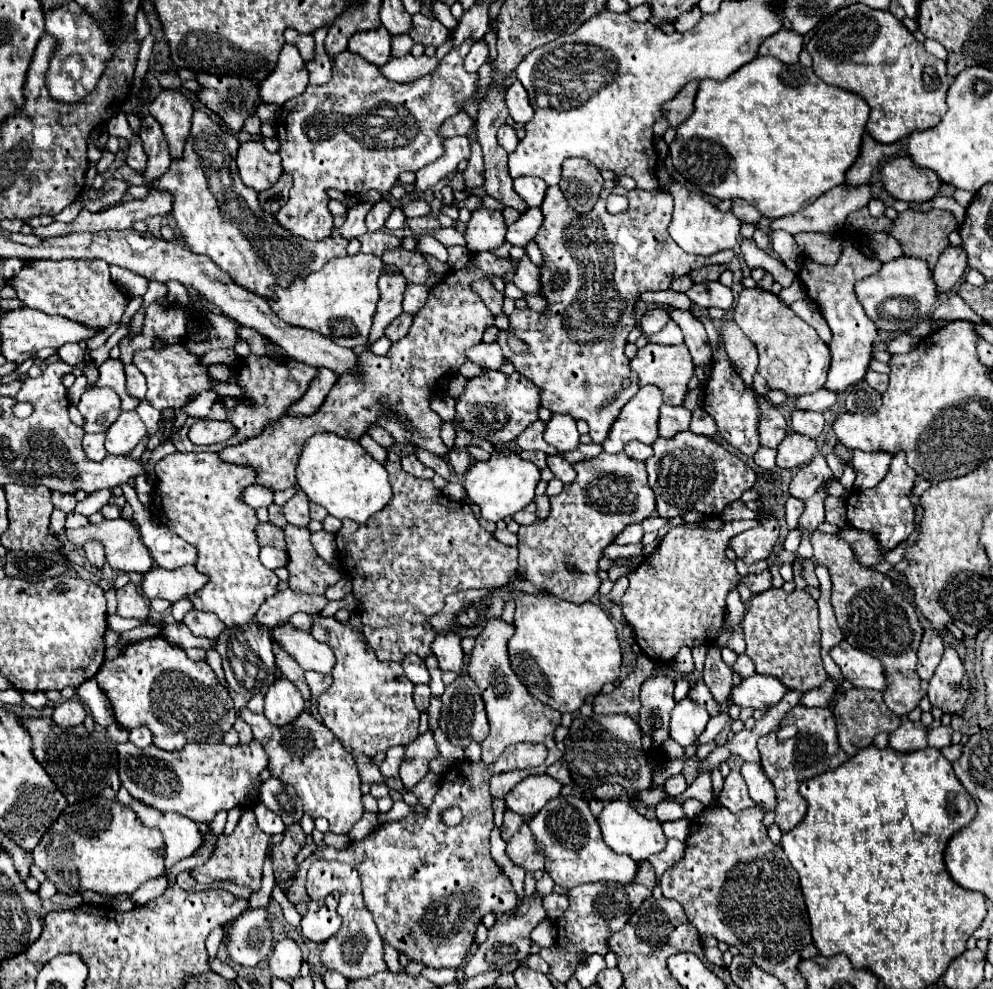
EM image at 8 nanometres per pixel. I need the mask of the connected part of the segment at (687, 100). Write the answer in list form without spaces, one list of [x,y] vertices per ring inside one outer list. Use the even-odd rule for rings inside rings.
[[[698,82],[696,84],[688,84],[688,88],[680,90],[672,100],[668,100],[662,106],[662,116],[668,120],[668,124],[672,128],[680,126],[694,112],[694,96],[696,96],[696,90],[698,90]]]

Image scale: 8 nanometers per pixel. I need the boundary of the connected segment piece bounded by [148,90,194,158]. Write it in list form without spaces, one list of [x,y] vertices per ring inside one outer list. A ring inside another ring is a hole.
[[[162,90],[148,110],[158,120],[168,140],[170,156],[180,158],[182,148],[190,136],[190,124],[194,114],[192,102],[178,90]]]

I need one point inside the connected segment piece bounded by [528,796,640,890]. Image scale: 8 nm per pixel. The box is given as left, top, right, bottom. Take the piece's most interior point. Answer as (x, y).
(568, 834)

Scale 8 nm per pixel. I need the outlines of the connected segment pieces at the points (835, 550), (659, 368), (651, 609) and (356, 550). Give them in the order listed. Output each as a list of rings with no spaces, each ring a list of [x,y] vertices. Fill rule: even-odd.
[[[812,532],[810,542],[814,546],[814,558],[818,564],[826,566],[830,570],[832,576],[832,608],[838,620],[838,626],[842,628],[844,640],[848,644],[852,644],[854,648],[868,652],[872,656],[876,656],[882,666],[884,666],[884,674],[888,678],[888,686],[884,688],[884,702],[888,706],[888,710],[896,716],[904,716],[908,712],[912,712],[920,700],[926,696],[926,688],[922,686],[922,680],[916,672],[916,652],[922,640],[922,626],[918,622],[918,614],[914,610],[914,606],[904,598],[904,594],[892,584],[892,580],[886,574],[874,572],[870,568],[864,568],[860,564],[856,564],[856,556],[850,548],[848,542],[840,540],[834,534],[822,534],[822,532]]]
[[[648,344],[648,346],[638,350],[636,358],[632,358],[630,370],[638,374],[638,386],[654,384],[662,390],[664,404],[680,406],[684,400],[684,394],[688,390],[688,380],[694,374],[694,364],[692,364],[692,358],[688,356],[688,348],[684,348],[684,344],[680,344],[680,346]]]
[[[738,520],[724,522],[720,530],[672,528],[662,538],[656,552],[628,574],[630,586],[622,598],[622,612],[634,630],[636,644],[648,658],[668,662],[682,646],[694,648],[698,644],[712,644],[724,628],[726,596],[730,590],[738,588],[740,582],[748,588],[756,588],[756,592],[772,588],[770,570],[740,576],[726,556],[728,542],[754,526],[756,520]],[[710,630],[716,630],[716,636],[710,636]]]
[[[388,450],[384,468],[390,474],[394,490],[392,500],[366,524],[342,520],[336,544],[340,552],[340,568],[348,578],[352,578],[352,594],[360,602],[358,614],[368,646],[376,652],[378,660],[402,662],[408,654],[418,654],[422,658],[432,654],[430,642],[436,632],[428,620],[440,612],[448,594],[468,588],[484,588],[484,584],[492,584],[492,588],[496,588],[496,584],[510,582],[514,570],[518,568],[518,548],[506,546],[494,534],[486,532],[466,502],[454,502],[440,494],[432,480],[408,476],[408,472],[402,470],[396,452]]]

